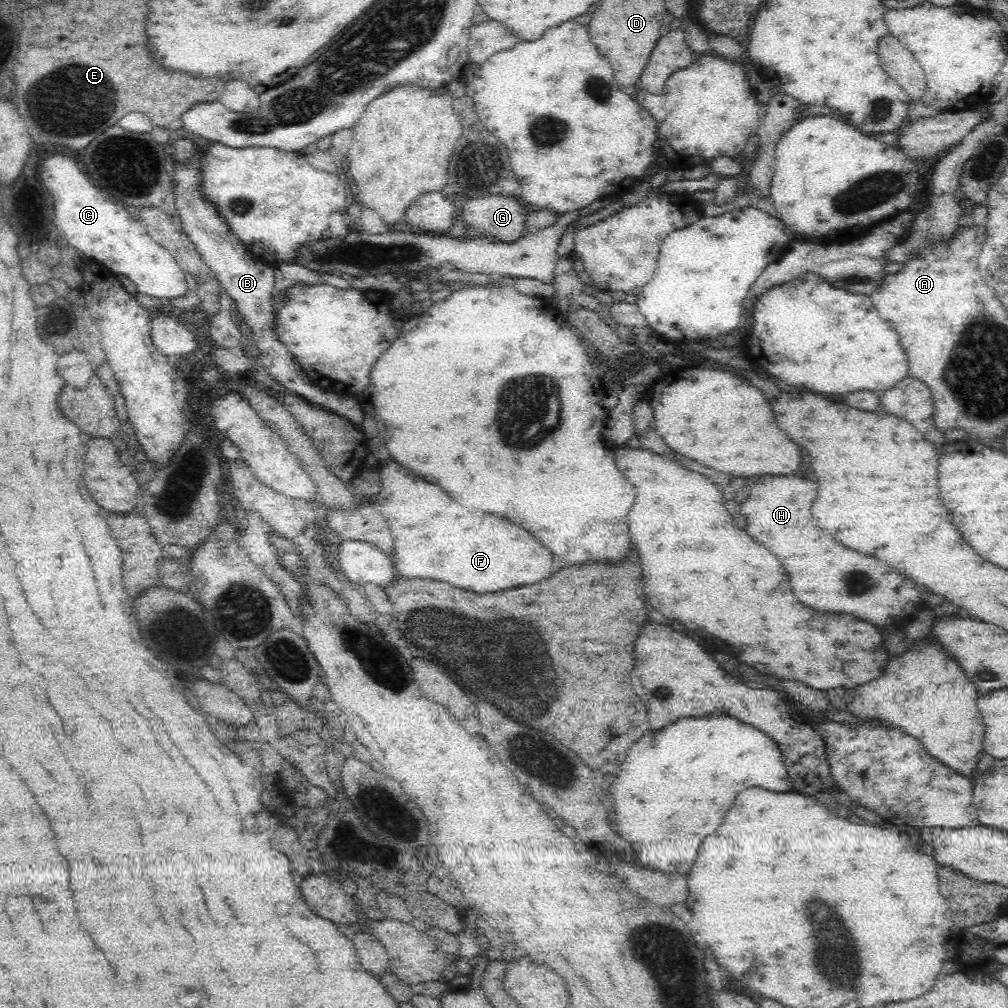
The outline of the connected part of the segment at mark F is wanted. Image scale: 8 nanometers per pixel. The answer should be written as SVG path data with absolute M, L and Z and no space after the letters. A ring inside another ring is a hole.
M388 458L380 472L378 465L375 466L374 474L382 488L375 498L394 536L396 556L392 558L393 563L396 564L396 572L404 578L442 580L458 588L484 594L534 584L550 576L552 552L546 546L540 546L540 542L524 528L518 528L496 514L464 510L456 498L448 498L442 488L424 482L392 458ZM410 488L424 490L420 490L420 494L412 494Z

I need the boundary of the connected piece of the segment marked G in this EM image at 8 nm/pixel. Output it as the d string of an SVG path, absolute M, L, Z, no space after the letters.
M515 195L462 199L462 218L495 241L513 243L526 233L524 206Z

